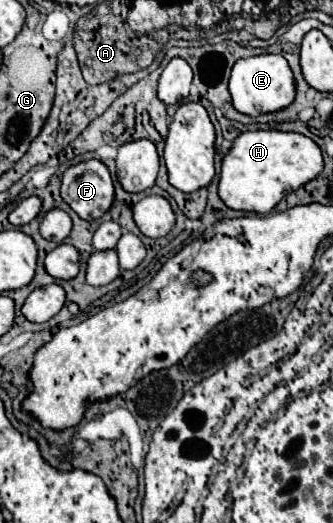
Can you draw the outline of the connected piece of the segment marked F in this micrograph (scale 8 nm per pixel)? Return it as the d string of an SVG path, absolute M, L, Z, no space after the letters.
M95 158L73 164L63 176L61 196L83 220L101 218L115 198L109 168Z

